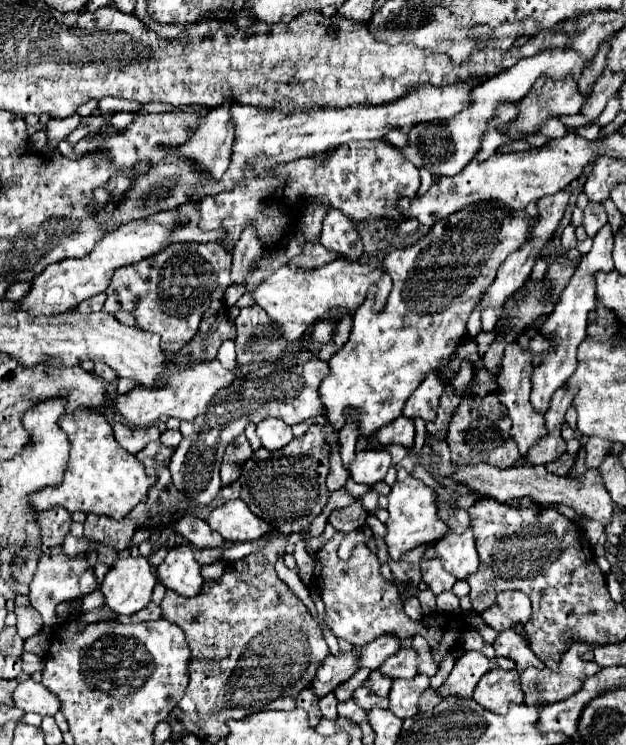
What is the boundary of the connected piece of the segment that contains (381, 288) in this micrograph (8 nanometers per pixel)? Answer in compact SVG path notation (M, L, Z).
M338 258L334 262L328 262L326 266L314 268L314 270L292 270L290 266L282 266L274 270L262 284L254 286L250 292L256 304L260 304L266 314L278 322L284 338L288 342L296 342L306 336L306 332L312 330L312 326L322 320L332 308L348 308L356 310L364 298L368 286L376 284L376 310L380 310L392 290L390 276L386 276L380 268L370 268L358 262L350 262L346 258Z

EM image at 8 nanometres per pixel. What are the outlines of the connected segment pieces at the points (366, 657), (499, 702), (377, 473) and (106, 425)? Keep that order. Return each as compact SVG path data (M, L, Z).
M382 634L374 642L366 644L366 648L360 654L360 666L376 670L386 662L390 656L394 656L400 650L400 638L394 634Z
M502 668L486 672L476 684L472 698L480 706L496 714L506 714L510 702L522 704L524 700L524 694L520 688L520 674L516 670L502 670Z
M362 450L362 452L356 452L356 458L348 466L348 470L354 482L376 484L384 480L388 472L388 460L390 460L390 454L386 450Z
M82 408L74 414L64 414L62 430L68 434L68 440L72 444L68 470L64 472L62 484L46 486L44 490L30 494L30 506L34 510L64 506L68 512L96 512L114 520L122 520L138 502L146 500L148 488L156 482L156 478L146 476L142 462L118 446L110 422L100 412Z

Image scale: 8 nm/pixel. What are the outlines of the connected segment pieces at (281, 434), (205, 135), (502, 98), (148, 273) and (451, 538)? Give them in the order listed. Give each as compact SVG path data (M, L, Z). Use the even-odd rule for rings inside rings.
M266 418L266 420L258 422L256 434L266 450L280 450L294 438L290 426L286 426L280 418Z
M226 100L222 106L212 108L206 118L202 118L196 134L180 148L184 158L194 160L216 178L222 178L228 170L232 154L234 128L230 124L230 104L232 100Z
M566 48L566 50L544 50L536 56L522 58L516 66L500 72L494 78L488 78L480 86L476 86L470 92L470 106L456 114L454 118L448 118L448 122L428 122L422 126L414 126L414 130L408 132L408 144L402 148L402 154L408 162L412 162L416 168L426 168L430 170L432 176L454 176L458 174L480 150L484 132L490 126L494 112L498 110L500 104L506 102L518 102L522 100L528 90L534 86L534 82L540 76L550 76L552 80L566 80L572 78L578 82L580 74L588 66L588 60L578 54L578 50Z
M218 242L170 244L156 256L114 272L110 286L106 288L108 298L104 302L104 312L130 312L138 328L160 334L162 350L166 354L174 354L194 338L200 318L208 310L210 302L222 300L226 288L232 284L230 266L232 254L224 246L218 246Z
M466 530L464 534L450 532L434 548L438 550L444 568L452 572L458 580L478 570L478 552L474 546L472 530Z

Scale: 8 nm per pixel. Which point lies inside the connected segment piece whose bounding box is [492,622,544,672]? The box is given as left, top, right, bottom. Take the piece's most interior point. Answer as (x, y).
(512, 643)

